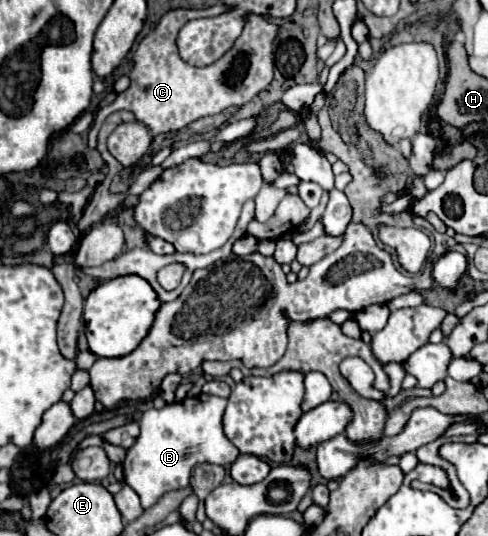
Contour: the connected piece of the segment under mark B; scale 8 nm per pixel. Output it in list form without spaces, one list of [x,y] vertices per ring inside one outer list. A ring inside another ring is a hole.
[[[199,393],[183,401],[165,405],[163,409],[149,409],[141,415],[141,435],[127,451],[123,461],[125,483],[135,489],[143,509],[157,503],[161,495],[189,485],[191,469],[201,463],[217,463],[229,467],[237,457],[237,447],[223,433],[223,413],[227,399]]]

